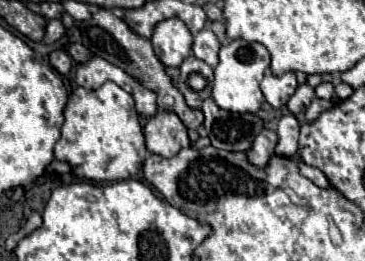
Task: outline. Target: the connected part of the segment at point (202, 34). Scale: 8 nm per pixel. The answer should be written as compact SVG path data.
M203 29L195 35L193 41L193 55L201 61L205 61L209 67L217 65L217 53L219 53L219 39L215 37L215 33L211 29Z

